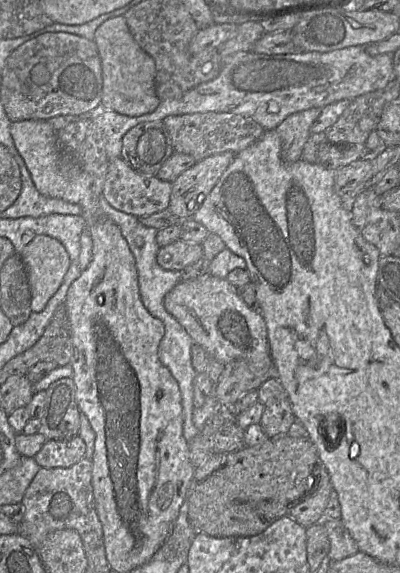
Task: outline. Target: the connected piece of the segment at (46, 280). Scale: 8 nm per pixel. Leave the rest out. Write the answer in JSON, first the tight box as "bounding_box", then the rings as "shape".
{"bounding_box":[19,235,70,312],"shape":[[[36,235],[19,253],[31,291],[32,312],[42,311],[61,286],[70,267],[69,254],[57,239]]]}

